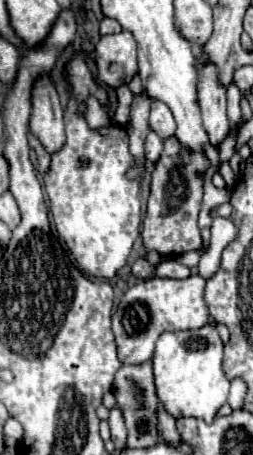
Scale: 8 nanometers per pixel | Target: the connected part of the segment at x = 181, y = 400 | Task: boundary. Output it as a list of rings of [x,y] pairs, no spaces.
[[[214,325],[194,331],[162,333],[154,351],[154,383],[160,405],[174,417],[196,417],[212,423],[228,399],[230,381],[222,369],[224,343]]]

